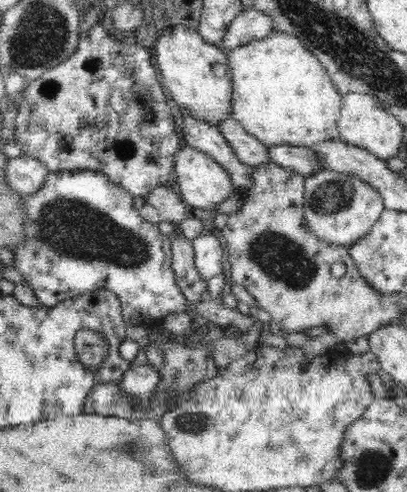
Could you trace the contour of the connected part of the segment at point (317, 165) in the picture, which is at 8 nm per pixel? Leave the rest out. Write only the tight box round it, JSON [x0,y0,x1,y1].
[268,145,324,177]

